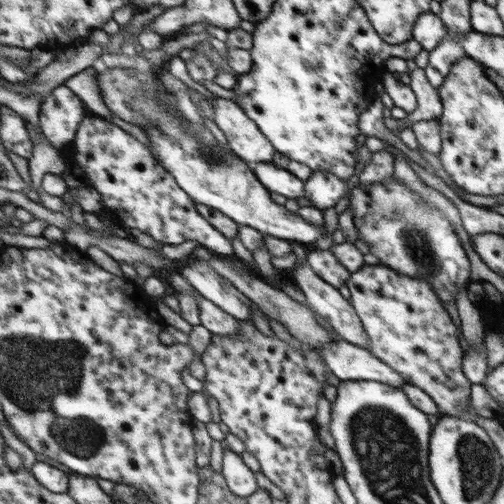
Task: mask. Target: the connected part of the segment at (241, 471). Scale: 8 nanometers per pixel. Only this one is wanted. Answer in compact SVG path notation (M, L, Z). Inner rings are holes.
M224 450L221 474L230 490L242 498L250 498L257 491L254 471L246 466L235 451Z

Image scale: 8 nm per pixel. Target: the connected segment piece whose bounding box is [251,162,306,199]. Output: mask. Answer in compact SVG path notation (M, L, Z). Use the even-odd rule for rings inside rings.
M267 162L253 163L251 167L269 192L276 192L276 194L282 194L282 196L292 199L305 196L306 182L296 178L291 171Z

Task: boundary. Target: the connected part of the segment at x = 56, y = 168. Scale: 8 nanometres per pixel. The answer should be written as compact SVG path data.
M42 136L40 142L33 144L32 156L29 160L29 172L32 184L28 186L36 190L41 186L41 180L45 174L61 175L66 171L66 162L62 151L50 145L50 142Z

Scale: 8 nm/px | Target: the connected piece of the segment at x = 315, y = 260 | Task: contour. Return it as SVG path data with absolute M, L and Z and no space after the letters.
M308 247L307 263L313 268L320 278L323 278L328 284L340 286L347 284L347 280L351 277L351 272L332 254L331 250L317 250Z

